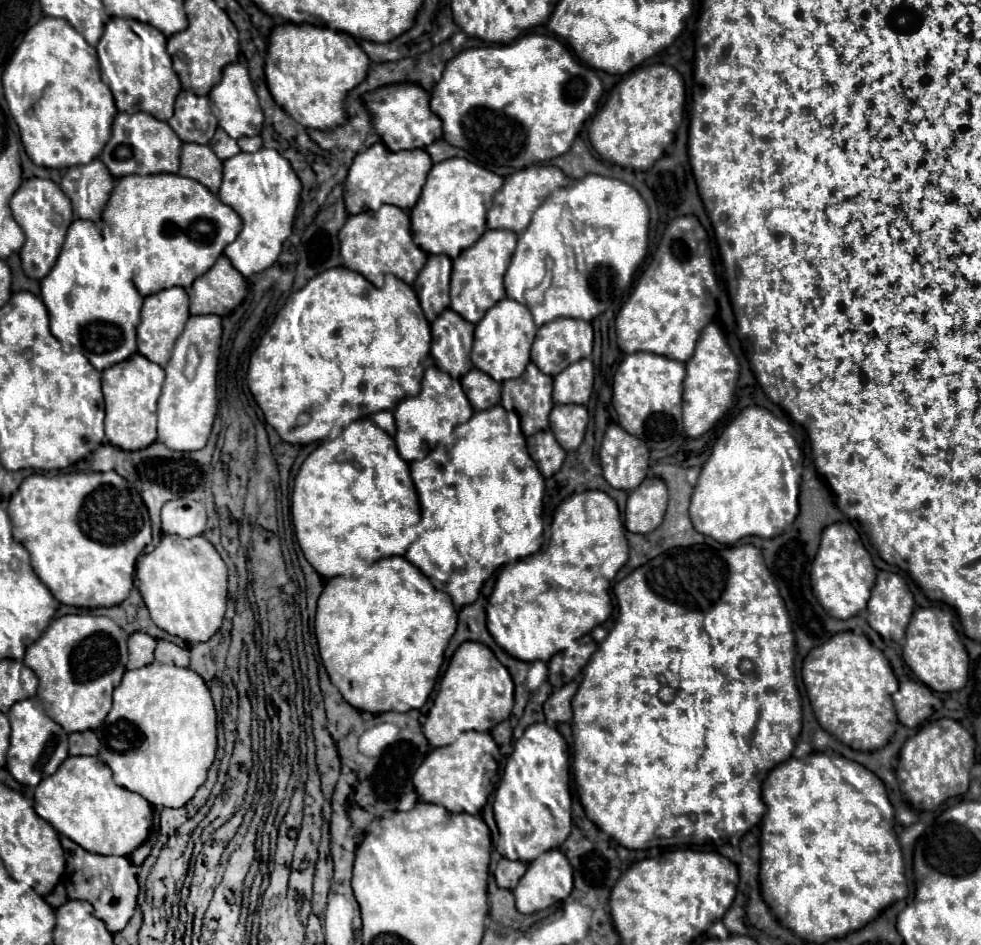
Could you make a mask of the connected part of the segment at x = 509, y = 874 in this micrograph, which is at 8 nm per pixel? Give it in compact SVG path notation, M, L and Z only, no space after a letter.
M501 858L495 870L495 880L499 888L507 888L513 890L517 886L517 882L521 880L521 876L525 874L527 866L523 862L511 862L507 858Z

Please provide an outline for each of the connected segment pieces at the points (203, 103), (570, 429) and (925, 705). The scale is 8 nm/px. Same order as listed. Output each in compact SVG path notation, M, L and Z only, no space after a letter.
M181 90L169 126L175 130L181 142L209 144L217 130L217 118L211 114L209 98L195 96L189 90Z
M555 404L549 416L549 428L555 434L563 450L577 450L583 442L589 414L585 406L577 404Z
M915 680L901 682L899 690L893 694L893 702L899 722L907 728L917 728L943 706L943 702L925 684Z

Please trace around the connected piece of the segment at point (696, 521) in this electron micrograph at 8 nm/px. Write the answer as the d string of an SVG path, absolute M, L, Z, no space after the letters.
M761 406L745 408L717 438L713 452L699 474L689 508L695 530L727 546L735 544L745 536L775 538L783 534L783 530L789 524L793 524L793 520L799 514L798 496L802 462L803 454L794 435L794 426L789 420L779 418Z

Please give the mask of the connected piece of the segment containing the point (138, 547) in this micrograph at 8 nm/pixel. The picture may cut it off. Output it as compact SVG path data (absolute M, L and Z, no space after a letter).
M73 472L73 474L57 474L57 476L45 476L45 474L33 474L23 480L19 490L11 496L7 514L13 524L13 538L21 542L27 552L31 554L31 568L39 576L39 580L51 590L51 594L61 602L77 608L103 608L103 606L117 606L121 604L131 588L133 588L133 572L135 572L135 560L143 552L147 544L151 544L151 522L147 514L147 506L143 504L141 496L137 500L137 492L129 486L125 478L121 478L117 472Z

